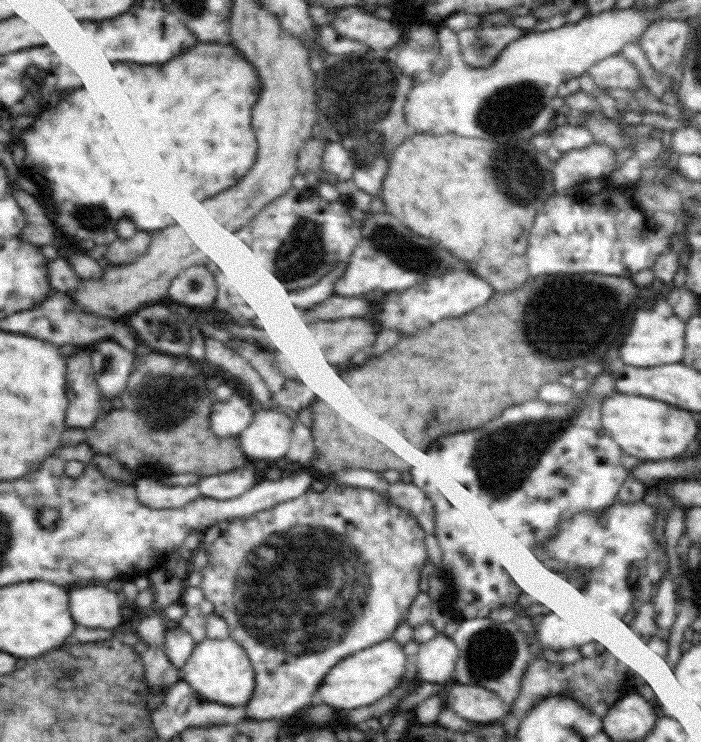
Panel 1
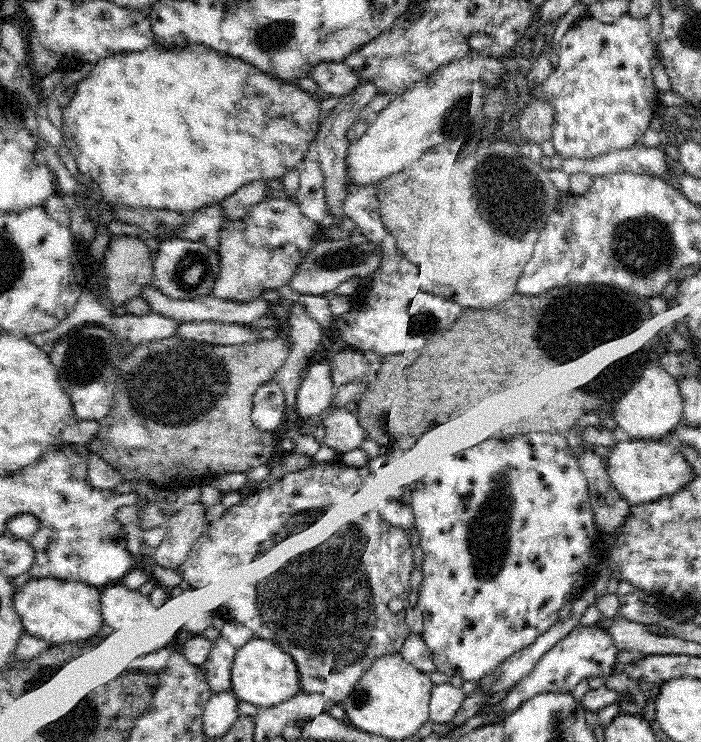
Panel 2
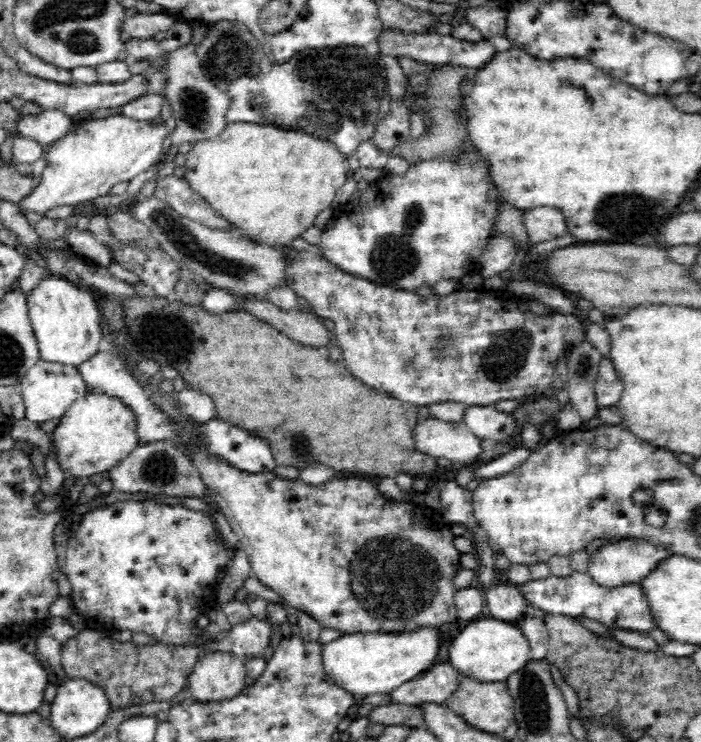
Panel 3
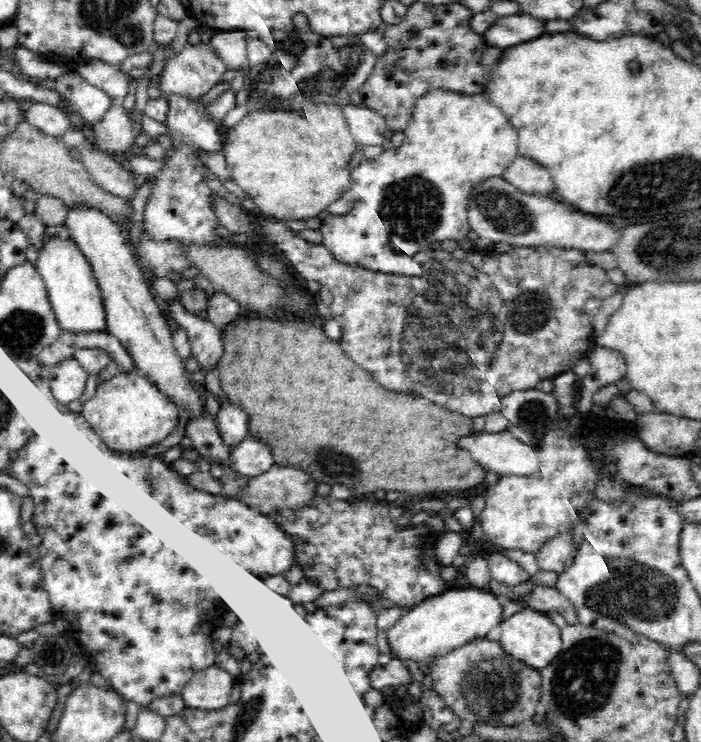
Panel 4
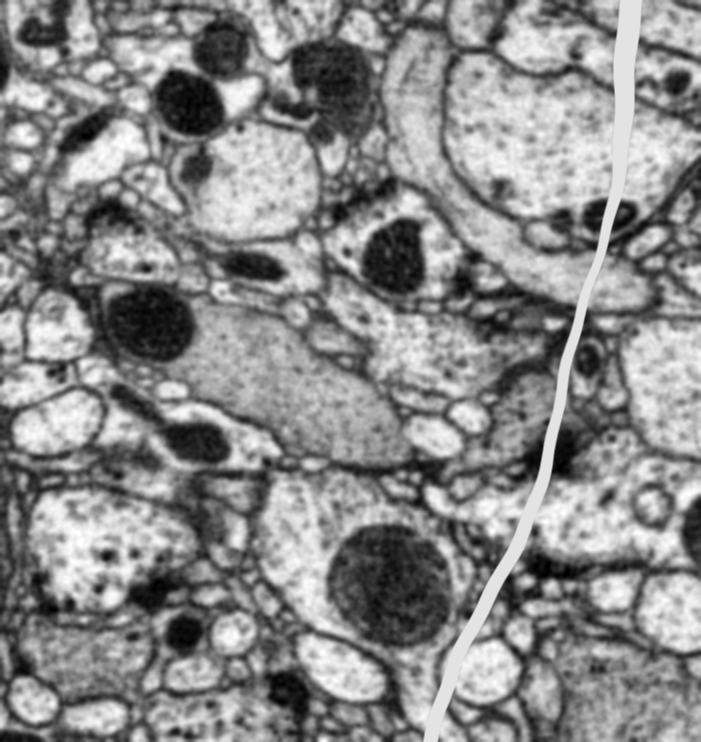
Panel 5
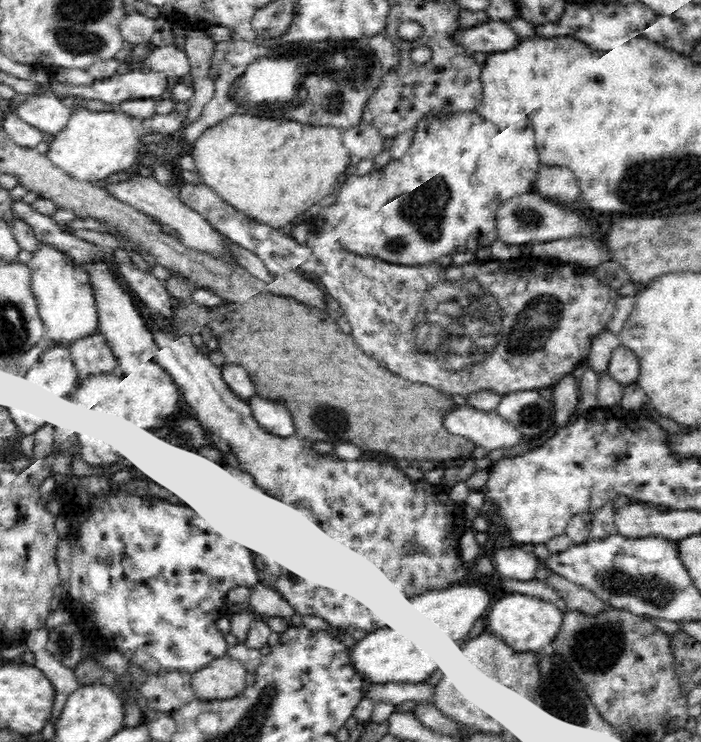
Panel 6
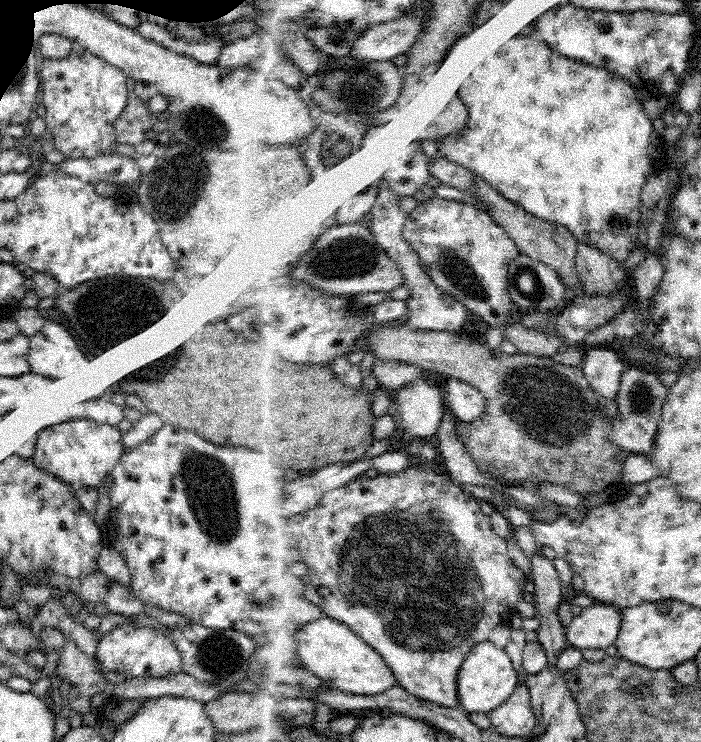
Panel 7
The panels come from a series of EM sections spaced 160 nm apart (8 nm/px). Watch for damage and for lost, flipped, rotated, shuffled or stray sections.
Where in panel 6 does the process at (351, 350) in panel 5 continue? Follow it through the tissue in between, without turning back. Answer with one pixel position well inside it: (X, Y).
(231, 282)

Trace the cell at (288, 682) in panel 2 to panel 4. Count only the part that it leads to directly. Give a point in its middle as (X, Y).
(530, 637)

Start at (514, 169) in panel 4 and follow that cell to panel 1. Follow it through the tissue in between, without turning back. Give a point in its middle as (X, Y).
(124, 252)

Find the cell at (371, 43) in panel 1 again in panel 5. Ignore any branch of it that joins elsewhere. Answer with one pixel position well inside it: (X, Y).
(362, 30)

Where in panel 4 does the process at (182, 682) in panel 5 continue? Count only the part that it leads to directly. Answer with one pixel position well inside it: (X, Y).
(212, 689)

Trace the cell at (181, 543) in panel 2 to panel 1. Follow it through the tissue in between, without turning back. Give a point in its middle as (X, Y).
(151, 629)

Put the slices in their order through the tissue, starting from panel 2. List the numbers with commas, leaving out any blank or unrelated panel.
2, 7, 1, 5, 3, 6, 4

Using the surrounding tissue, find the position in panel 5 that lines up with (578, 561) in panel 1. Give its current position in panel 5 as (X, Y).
(102, 555)

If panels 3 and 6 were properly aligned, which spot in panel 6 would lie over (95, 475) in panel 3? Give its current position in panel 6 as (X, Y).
(102, 476)

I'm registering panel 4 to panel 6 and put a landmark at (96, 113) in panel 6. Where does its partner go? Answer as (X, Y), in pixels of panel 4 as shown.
(121, 112)

